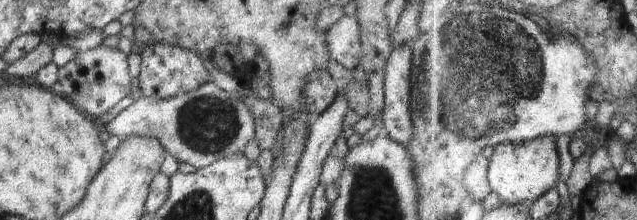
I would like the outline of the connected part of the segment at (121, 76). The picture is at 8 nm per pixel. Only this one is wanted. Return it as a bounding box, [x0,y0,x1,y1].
[58,43,131,117]

